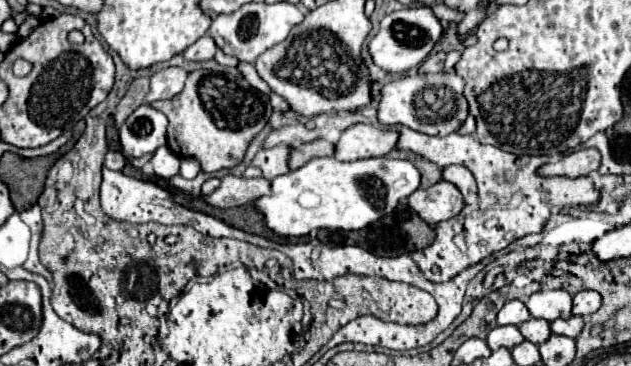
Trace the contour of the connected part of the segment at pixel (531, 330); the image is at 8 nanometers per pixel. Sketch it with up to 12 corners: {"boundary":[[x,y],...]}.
{"boundary":[[537,318],[519,326],[525,340],[537,346],[551,336],[549,322]]}

